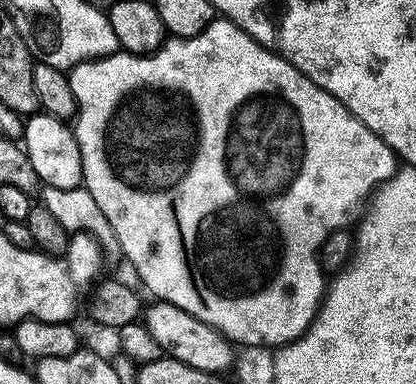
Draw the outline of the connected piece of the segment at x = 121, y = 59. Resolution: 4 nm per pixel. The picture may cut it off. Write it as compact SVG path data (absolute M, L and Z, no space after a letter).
M226 19L211 21L209 27L205 27L205 31L201 31L201 35L171 37L164 40L163 48L155 53L140 55L120 51L108 57L98 57L95 61L86 61L80 65L73 66L69 71L69 76L71 78L71 86L73 87L73 95L75 96L75 108L77 110L73 118L73 128L75 130L75 138L77 139L77 147L81 153L81 167L83 168L82 188L87 189L88 193L93 197L94 202L101 209L102 214L109 221L109 225L117 237L117 243L120 244L122 256L135 268L135 273L143 280L144 287L152 293L150 296L161 301L173 303L177 307L181 307L181 311L189 311L189 315L201 319L201 323L209 323L209 327L213 327L217 332L222 333L229 342L239 347L244 345L278 347L280 345L287 345L289 342L295 341L300 337L304 330L311 325L311 320L315 317L315 312L319 309L319 302L322 300L325 292L325 277L323 281L325 270L319 263L319 248L323 246L325 239L332 231L350 226L351 216L353 216L353 221L353 218L360 212L361 206L370 198L371 194L384 181L389 180L395 174L397 158L394 151L380 137L373 135L373 131L369 131L369 127L365 127L365 123L358 121L340 101L333 99L333 95L329 95L329 91L325 91L317 83L313 83L313 79L309 79L304 73L297 71L297 67L293 67L283 57L276 55L272 49L266 49L264 45L257 43L246 31L241 27L237 27L235 22Z

